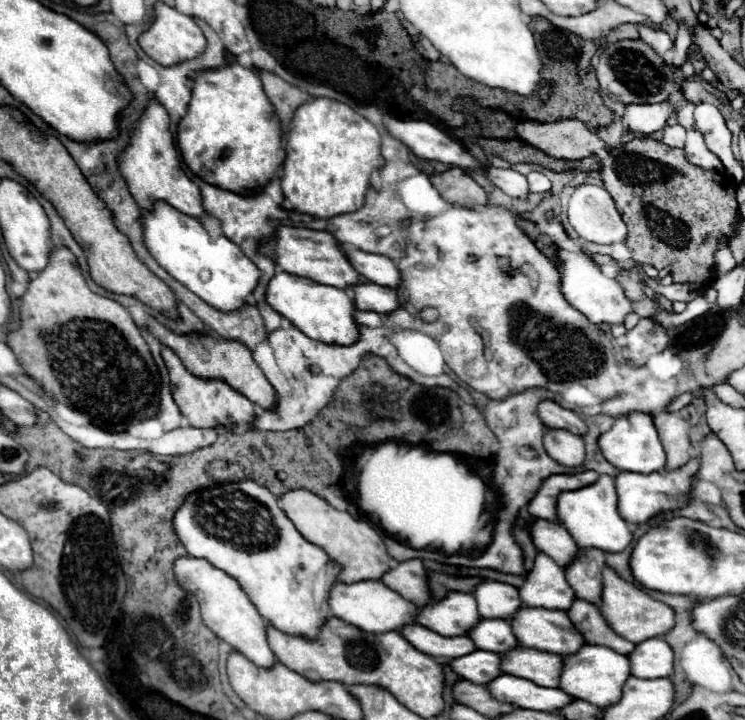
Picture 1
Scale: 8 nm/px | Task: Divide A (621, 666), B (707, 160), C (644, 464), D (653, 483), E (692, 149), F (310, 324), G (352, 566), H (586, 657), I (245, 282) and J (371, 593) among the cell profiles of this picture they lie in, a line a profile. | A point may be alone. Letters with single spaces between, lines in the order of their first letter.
A H
B E
C
D
F
G
I
J

